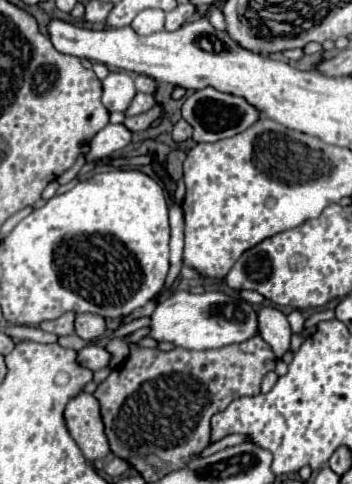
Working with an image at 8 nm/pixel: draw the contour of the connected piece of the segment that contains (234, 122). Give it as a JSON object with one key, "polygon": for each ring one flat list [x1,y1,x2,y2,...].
{"polygon":[[204,87,204,89,188,93,184,99,184,105,182,105,182,119,192,125,192,129,194,129,192,139,196,143,234,137,234,135,246,131,250,125,254,125,260,119,260,115,262,113,254,105,250,105,244,97,222,93,214,87]]}

